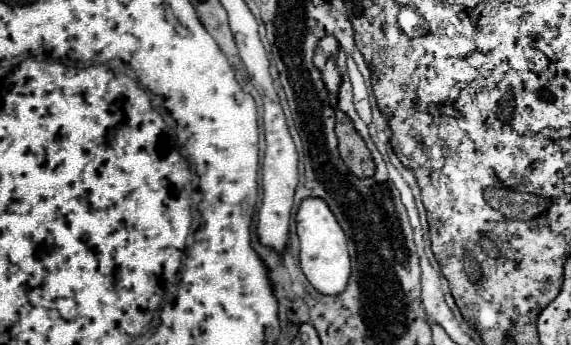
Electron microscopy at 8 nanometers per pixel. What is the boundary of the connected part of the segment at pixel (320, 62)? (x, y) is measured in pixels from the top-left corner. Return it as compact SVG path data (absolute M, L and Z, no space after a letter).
M325 36L319 40L317 44L317 50L315 50L315 64L319 68L325 66L325 62L331 58L331 56L337 56L337 48L339 48L339 42L333 38L333 36Z

